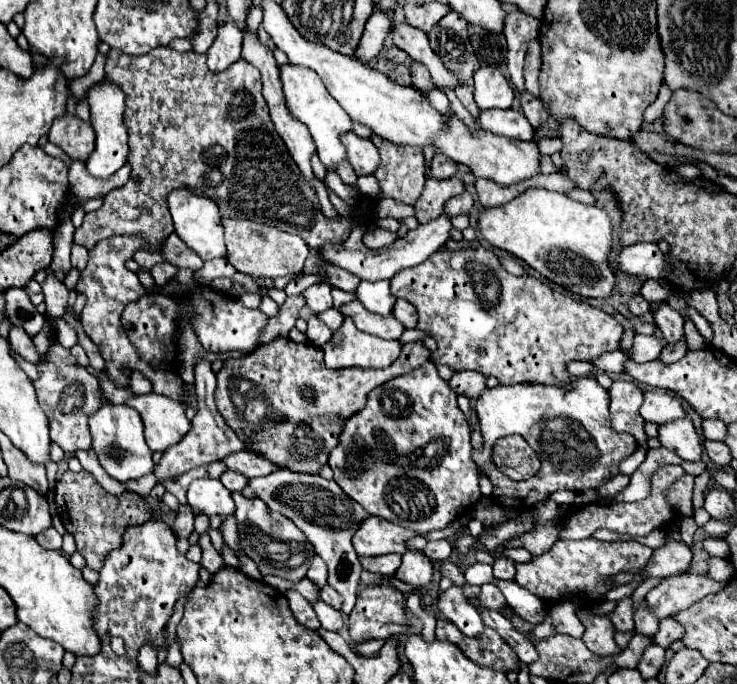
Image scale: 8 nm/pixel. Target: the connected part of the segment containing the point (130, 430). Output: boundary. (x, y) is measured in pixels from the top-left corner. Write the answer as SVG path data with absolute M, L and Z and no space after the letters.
M102 401L100 409L88 417L88 423L92 433L92 449L96 451L100 465L112 479L126 483L154 471L152 449L144 439L144 423L136 409L128 405L114 405L110 401Z

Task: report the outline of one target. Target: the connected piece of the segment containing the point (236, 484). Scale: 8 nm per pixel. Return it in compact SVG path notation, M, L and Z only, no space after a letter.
M226 471L222 477L220 477L222 485L230 491L230 493L236 493L236 491L242 491L246 487L246 477L238 471Z

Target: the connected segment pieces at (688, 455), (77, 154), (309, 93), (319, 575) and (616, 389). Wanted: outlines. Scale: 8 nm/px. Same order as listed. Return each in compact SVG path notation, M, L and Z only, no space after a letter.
M686 415L684 419L674 419L672 423L660 425L658 439L664 447L676 451L686 461L698 461L702 453L702 439L692 423L692 419Z
M66 113L54 121L48 139L50 143L58 145L68 157L86 161L94 151L96 133L92 131L90 121L82 121L76 113Z
M288 63L280 69L280 79L282 79L282 85L284 85L284 95L286 95L286 103L288 103L290 113L308 127L308 131L310 131L310 135L312 135L312 139L318 147L318 157L324 163L326 171L336 173L340 163L348 161L346 147L342 145L340 137L344 133L352 131L352 125L354 125L352 119L340 107L340 103L336 103L336 99L332 99L332 95L328 95L328 89L324 87L322 79L312 69Z
M316 555L314 557L314 563L312 563L312 567L310 567L310 571L308 571L308 579L312 579L318 587L324 587L326 585L326 575L328 575L328 567L324 567L324 561Z
M618 379L618 381L614 381L612 387L610 387L612 429L622 431L622 433L630 433L630 435L638 441L640 447L648 449L648 435L646 435L646 431L644 431L644 419L640 419L640 413L638 413L640 405L642 405L642 399L644 399L644 397L642 397L642 389L640 389L636 383L632 383L632 381L622 381L622 379Z

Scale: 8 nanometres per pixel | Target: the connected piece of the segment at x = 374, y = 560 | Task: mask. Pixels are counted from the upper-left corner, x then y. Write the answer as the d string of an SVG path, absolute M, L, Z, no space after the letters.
M390 553L390 555L380 555L380 557L360 557L360 563L364 569L380 575L394 575L400 567L400 553Z

